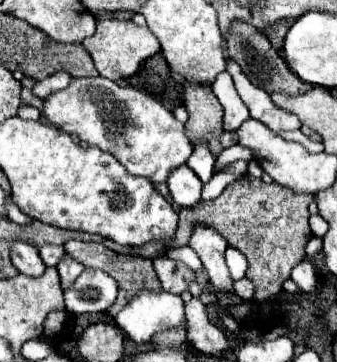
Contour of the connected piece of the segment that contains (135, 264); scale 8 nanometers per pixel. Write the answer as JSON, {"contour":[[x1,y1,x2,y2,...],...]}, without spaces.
{"contour":[[70,240,64,244,64,250,76,258,78,262,82,262,84,266,90,266,90,268,100,268,100,270,106,270,116,282,118,282,118,298,114,302,114,306,110,306,108,314,112,318,116,318,116,314,132,300,136,298,142,290,160,290,160,282,158,282,158,276,154,272,154,266,152,266,152,260,150,258,142,258,142,256,130,256,130,254,116,254,114,250,106,248,104,244,100,242,80,242,80,240]]}

